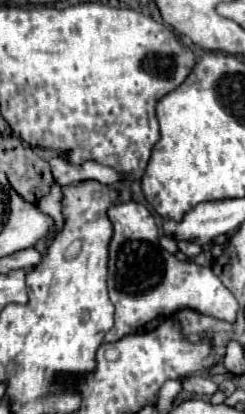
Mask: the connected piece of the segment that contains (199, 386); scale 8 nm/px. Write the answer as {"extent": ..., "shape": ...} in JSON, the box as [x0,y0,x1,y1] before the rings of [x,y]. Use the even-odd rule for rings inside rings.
{"extent":[186,376,218,396],"shape":[[[188,376],[186,378],[186,388],[192,394],[198,394],[198,396],[202,396],[202,394],[208,394],[210,396],[210,394],[214,394],[218,390],[216,384],[212,384],[212,382],[208,382],[208,380],[200,378],[200,376]]]}

